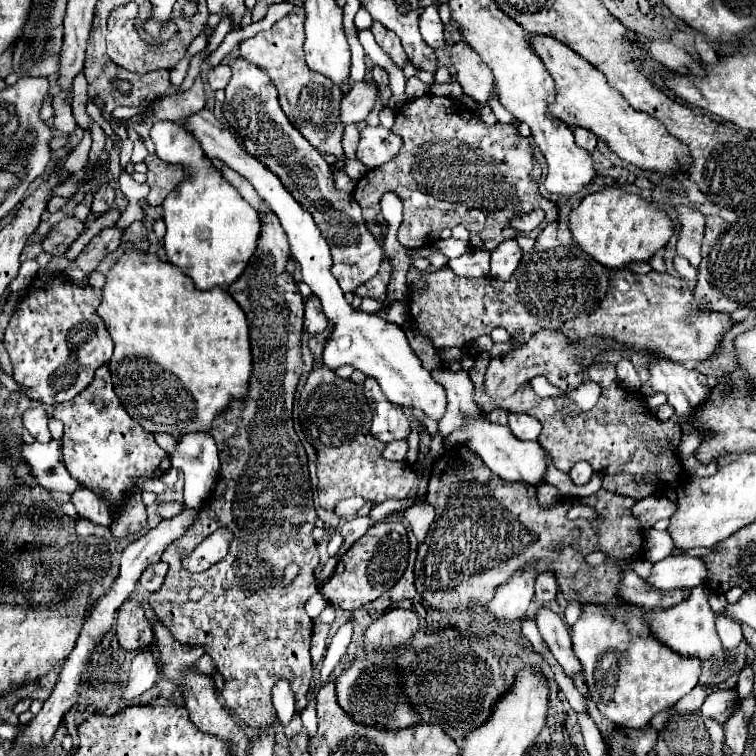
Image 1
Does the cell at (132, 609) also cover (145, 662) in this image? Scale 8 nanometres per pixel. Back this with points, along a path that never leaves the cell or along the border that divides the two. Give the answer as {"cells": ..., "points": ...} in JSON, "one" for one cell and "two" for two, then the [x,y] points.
{"cells":"two","points":[[134,654],[140,652],[141,650],[143,650],[143,648],[147,646],[154,645]]}

